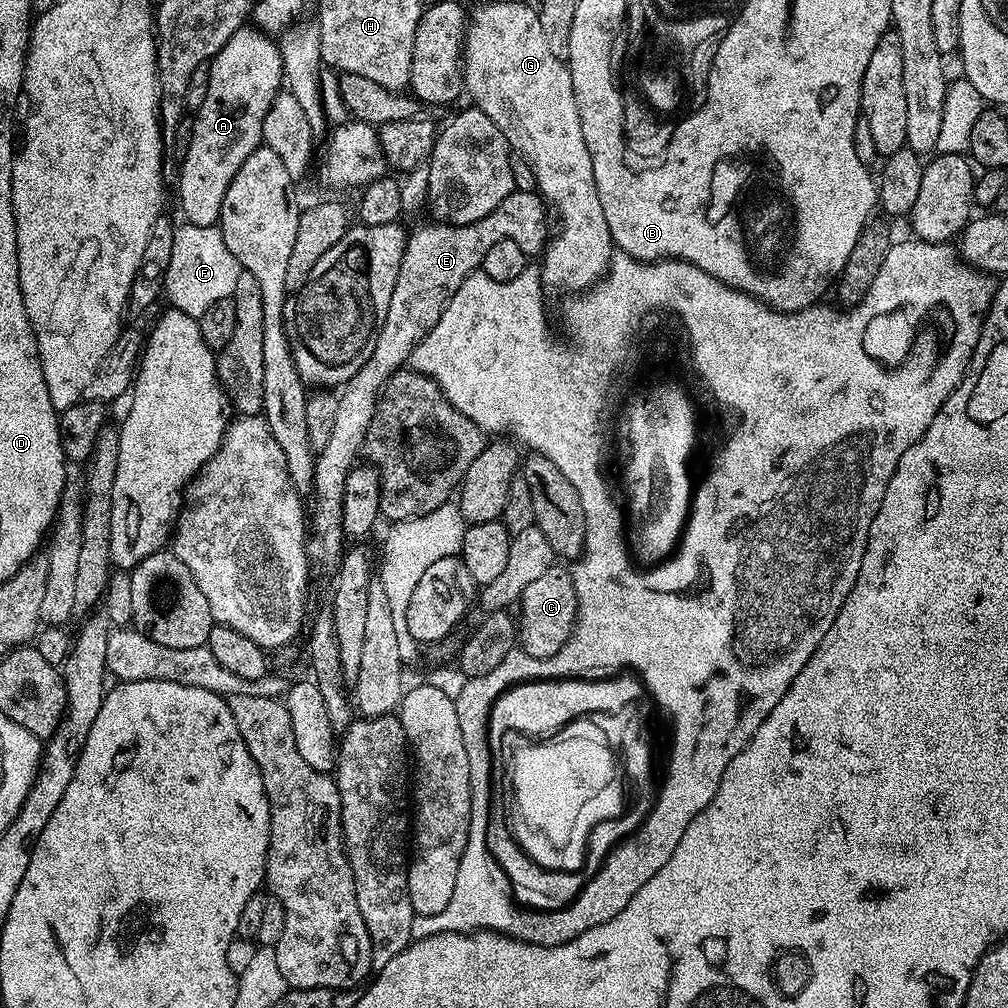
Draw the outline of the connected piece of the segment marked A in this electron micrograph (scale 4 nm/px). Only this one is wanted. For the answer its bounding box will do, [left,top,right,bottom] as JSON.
[180,26,284,226]

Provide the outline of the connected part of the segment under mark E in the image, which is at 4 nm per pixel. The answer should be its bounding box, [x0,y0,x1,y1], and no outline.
[310,191,550,570]

